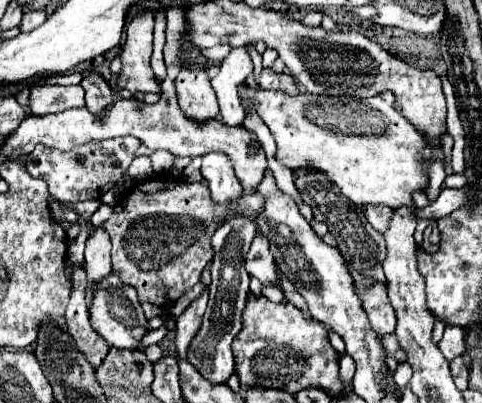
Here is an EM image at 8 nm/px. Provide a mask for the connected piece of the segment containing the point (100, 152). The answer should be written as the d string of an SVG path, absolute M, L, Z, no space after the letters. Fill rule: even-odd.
M122 136L102 142L88 142L64 152L50 146L36 146L36 150L32 150L32 154L26 160L26 168L34 178L42 178L48 182L48 190L54 200L74 204L80 200L100 198L104 192L114 188L114 184L120 180L120 176L134 160L134 152L140 144L142 142L134 136Z

